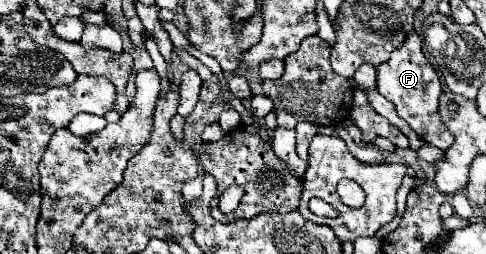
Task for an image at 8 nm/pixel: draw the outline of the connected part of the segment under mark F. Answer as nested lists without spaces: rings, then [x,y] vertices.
[[[416,31],[408,35],[404,45],[392,53],[388,63],[378,67],[378,91],[396,105],[398,115],[428,143],[446,149],[452,143],[452,133],[444,127],[438,115],[438,97],[442,95],[442,83],[436,69],[430,65],[422,51],[422,39]]]

